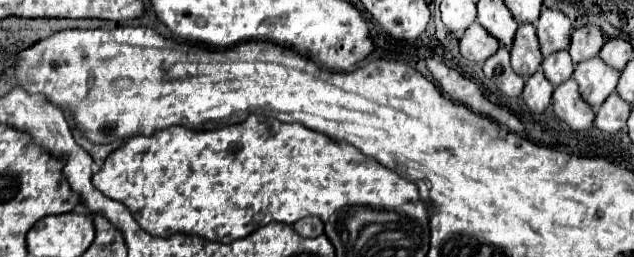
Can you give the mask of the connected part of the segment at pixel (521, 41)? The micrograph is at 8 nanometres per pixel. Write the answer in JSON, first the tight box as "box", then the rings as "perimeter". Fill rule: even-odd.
{"box":[511,23,543,79],"perimeter":[[[521,23],[517,33],[515,33],[515,41],[511,47],[511,67],[517,75],[521,75],[523,79],[531,77],[539,65],[541,65],[543,57],[539,51],[539,43],[537,43],[537,35],[535,35],[535,25],[531,23]]]}

